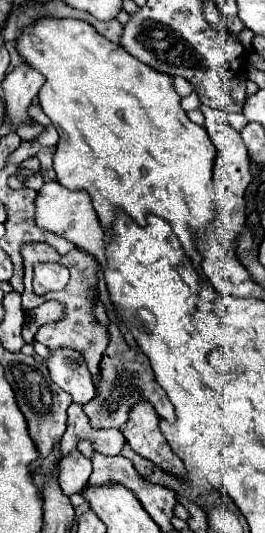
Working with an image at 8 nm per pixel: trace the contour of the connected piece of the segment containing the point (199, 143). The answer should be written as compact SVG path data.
M39 19L21 33L17 49L25 63L45 75L39 103L61 135L53 159L57 183L71 191L85 191L107 233L111 233L119 209L139 225L145 225L145 215L155 213L173 227L183 251L199 267L201 253L195 241L215 229L215 193L211 183L215 147L207 131L189 121L181 109L181 97L173 87L173 77L153 71L81 19Z

